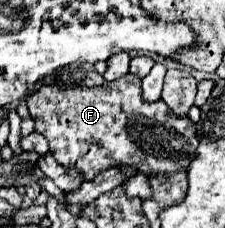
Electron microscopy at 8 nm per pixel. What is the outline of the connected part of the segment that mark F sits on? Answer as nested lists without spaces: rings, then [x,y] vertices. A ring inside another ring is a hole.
[[[131,73],[113,83],[103,83],[93,89],[59,89],[57,85],[43,85],[27,97],[27,103],[37,133],[41,133],[49,141],[49,153],[61,165],[77,167],[85,175],[85,179],[93,179],[97,173],[109,169],[111,165],[131,165],[145,175],[175,173],[179,169],[187,169],[189,161],[195,157],[189,155],[189,145],[197,145],[195,123],[191,123],[189,117],[175,117],[163,101],[145,103],[141,99],[141,79]]]

